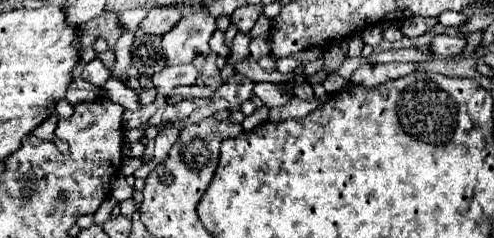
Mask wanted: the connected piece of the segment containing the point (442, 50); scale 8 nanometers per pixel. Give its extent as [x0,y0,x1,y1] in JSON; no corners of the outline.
[431,36,467,56]

